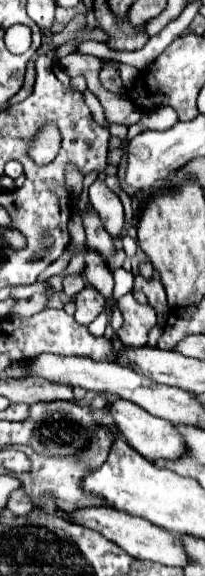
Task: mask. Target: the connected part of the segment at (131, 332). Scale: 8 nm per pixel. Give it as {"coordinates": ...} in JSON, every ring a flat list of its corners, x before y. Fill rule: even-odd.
{"coordinates":[[132,292,124,294,118,300,118,308,124,316,122,328,116,332,116,336,124,344,134,344,134,346,144,346,148,342,148,332,156,324,156,312,152,306,142,306,136,302]]}

